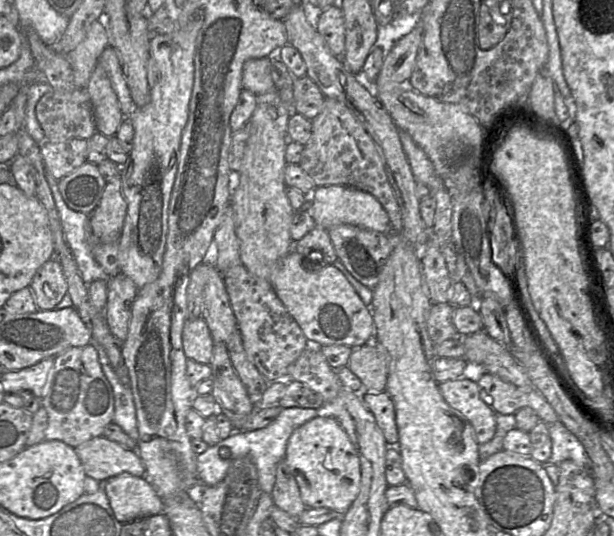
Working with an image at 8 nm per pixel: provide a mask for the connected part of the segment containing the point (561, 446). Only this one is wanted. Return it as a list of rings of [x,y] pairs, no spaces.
[[[561,421],[548,424],[552,450],[548,464],[558,465],[564,460],[571,460],[579,466],[589,467],[590,459],[583,444]]]

